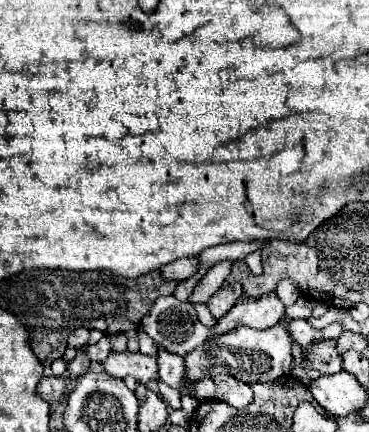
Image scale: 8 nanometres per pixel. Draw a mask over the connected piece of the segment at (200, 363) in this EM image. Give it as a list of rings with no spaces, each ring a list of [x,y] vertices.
[[[282,324],[270,326],[266,330],[254,330],[248,326],[240,326],[228,334],[208,340],[204,346],[190,352],[184,360],[186,360],[186,378],[190,382],[190,392],[188,392],[190,396],[194,396],[194,382],[200,380],[204,372],[208,372],[212,376],[230,374],[246,384],[274,382],[276,378],[286,376],[290,372],[292,338]]]

